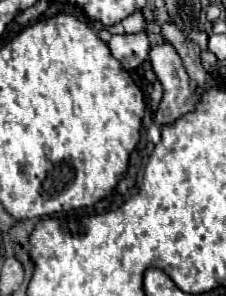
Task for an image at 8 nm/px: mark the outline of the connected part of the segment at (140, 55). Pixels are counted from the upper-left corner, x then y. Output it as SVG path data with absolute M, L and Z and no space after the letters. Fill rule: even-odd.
M146 32L138 34L114 34L112 40L108 42L112 56L126 68L136 68L140 66L148 54L150 54L150 44Z

